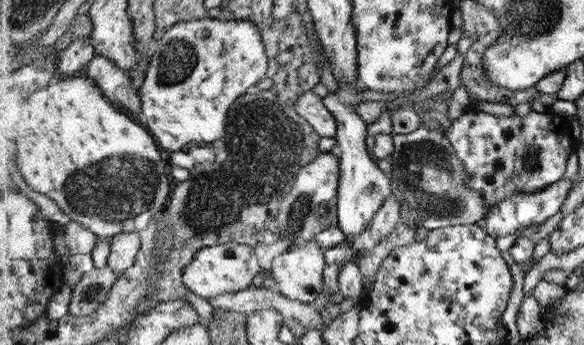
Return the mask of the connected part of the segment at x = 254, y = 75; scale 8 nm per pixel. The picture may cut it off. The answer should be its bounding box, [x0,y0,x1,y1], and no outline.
[140,18,269,154]

